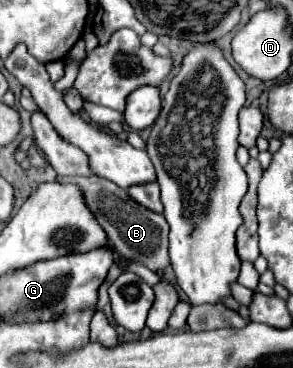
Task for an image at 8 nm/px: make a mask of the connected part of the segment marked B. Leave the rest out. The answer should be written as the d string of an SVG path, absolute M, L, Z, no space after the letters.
M57 176L57 182L63 184L75 184L83 192L83 198L87 202L87 208L95 214L99 226L105 230L109 242L115 246L115 250L129 260L137 260L151 268L153 272L163 270L169 266L169 254L167 254L167 220L161 214L155 214L141 204L137 204L133 198L129 198L127 190L115 186L107 178L91 176L91 178L63 178Z

